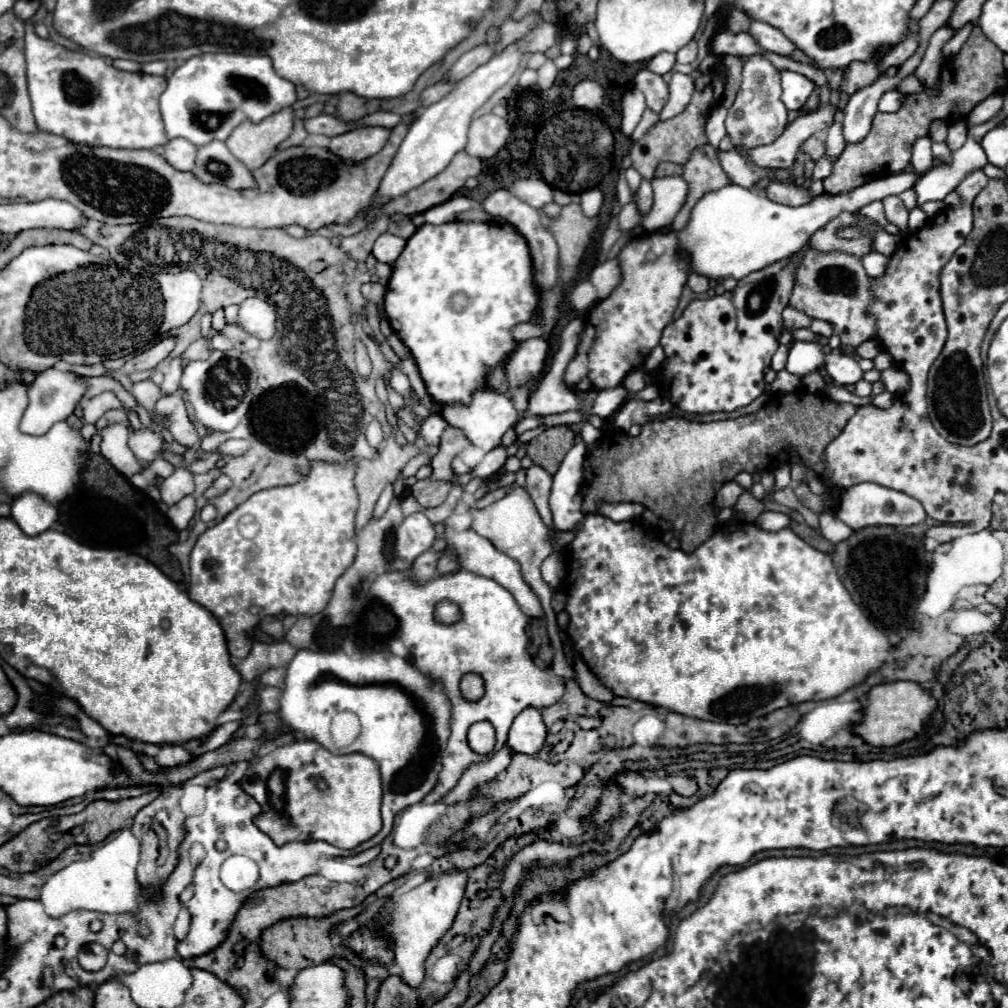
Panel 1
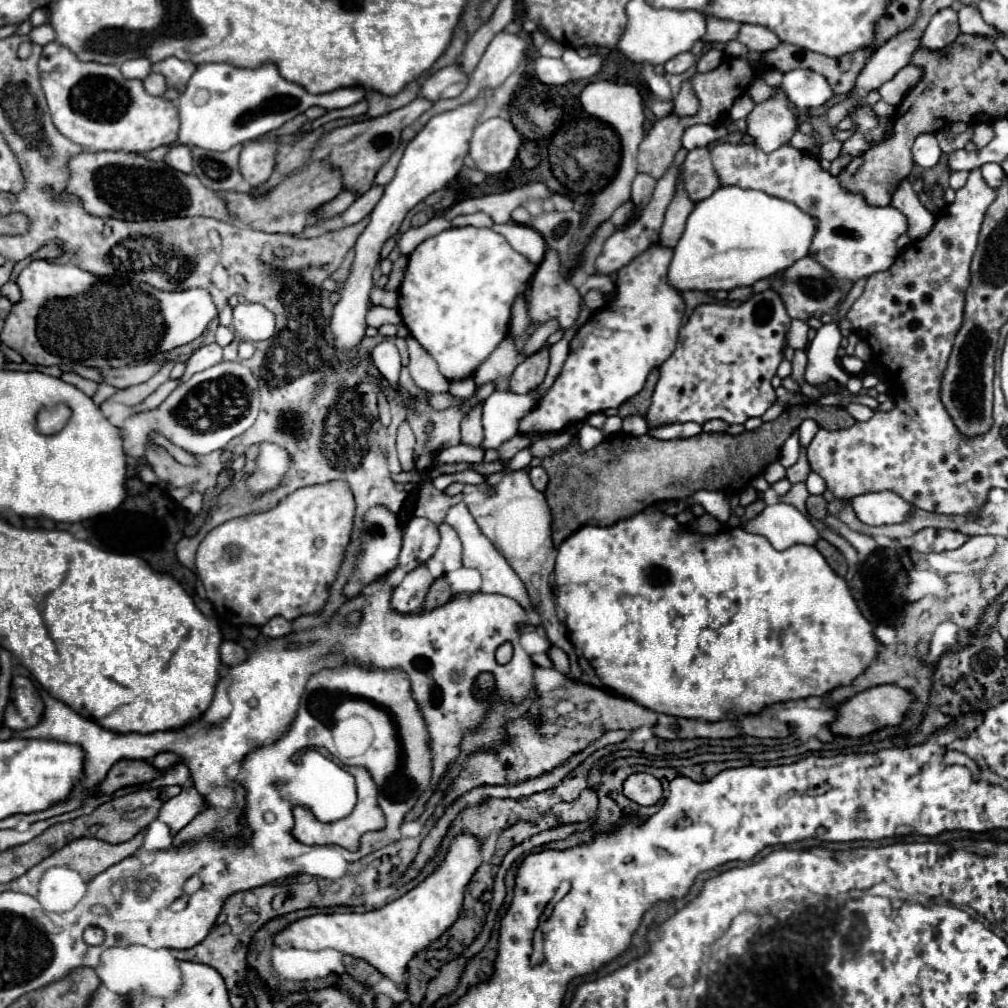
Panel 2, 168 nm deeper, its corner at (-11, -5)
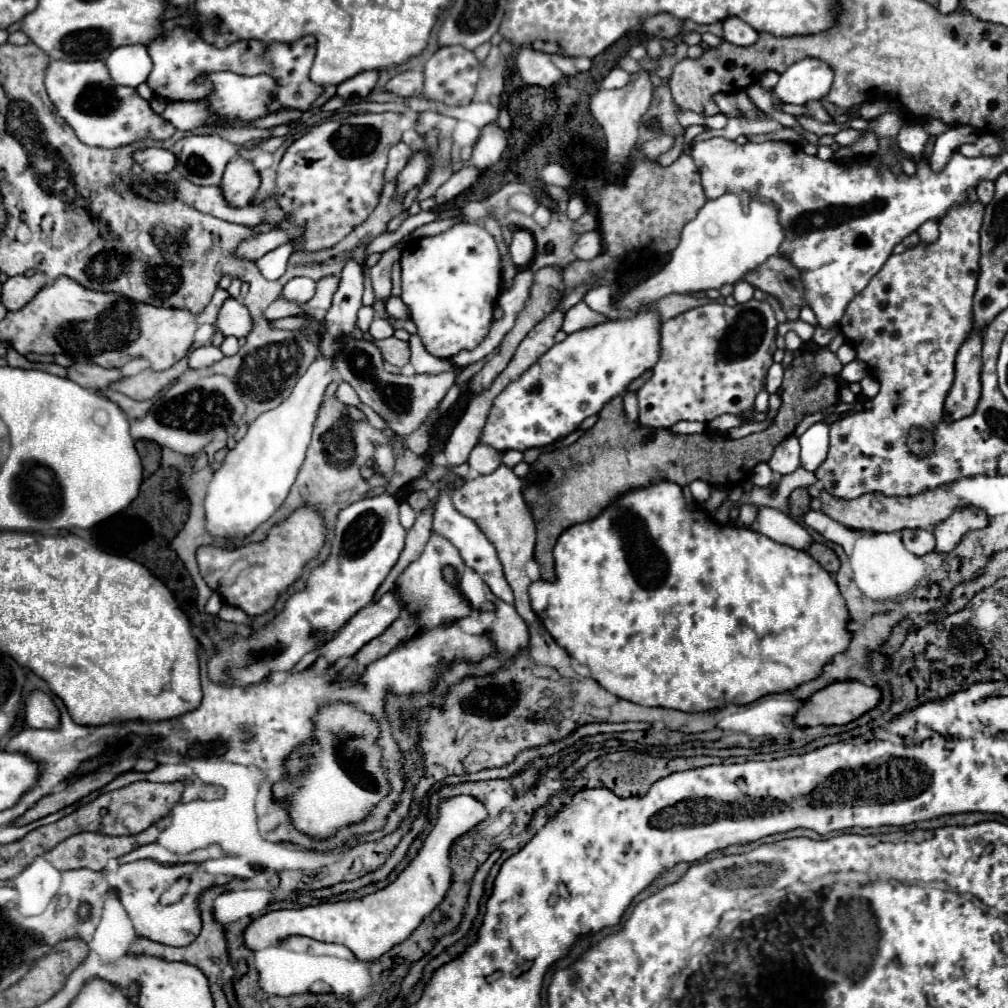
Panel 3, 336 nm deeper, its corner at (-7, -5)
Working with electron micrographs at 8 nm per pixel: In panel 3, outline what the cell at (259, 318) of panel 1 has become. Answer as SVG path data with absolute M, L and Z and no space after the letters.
M226 299L224 305L218 311L218 319L216 319L216 329L228 337L246 337L252 331L252 317L248 313L248 309L236 301L236 299Z

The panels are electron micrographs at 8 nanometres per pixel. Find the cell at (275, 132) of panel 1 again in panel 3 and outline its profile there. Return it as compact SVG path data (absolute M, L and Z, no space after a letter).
M236 157L228 163L220 189L222 189L228 205L244 207L244 205L248 205L248 201L252 201L258 185L260 185L260 177L258 177L256 169L252 167L252 163L242 157Z

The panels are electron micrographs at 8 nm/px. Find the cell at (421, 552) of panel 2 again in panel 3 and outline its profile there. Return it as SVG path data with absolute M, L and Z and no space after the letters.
M402 501L400 503L400 523L404 529L410 529L414 525L414 519L416 519L416 511L408 505L408 501Z

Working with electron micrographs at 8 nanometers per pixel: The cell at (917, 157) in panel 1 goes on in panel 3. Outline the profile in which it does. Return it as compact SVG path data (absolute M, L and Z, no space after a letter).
M904 123L902 125L902 129L898 133L898 145L904 153L918 159L924 155L926 143L928 143L928 133L924 131L924 127L920 123Z

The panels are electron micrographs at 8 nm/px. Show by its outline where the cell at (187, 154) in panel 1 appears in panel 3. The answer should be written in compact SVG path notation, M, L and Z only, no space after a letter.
M148 147L142 151L134 151L134 161L150 173L170 173L176 167L176 157L168 149L156 149Z

